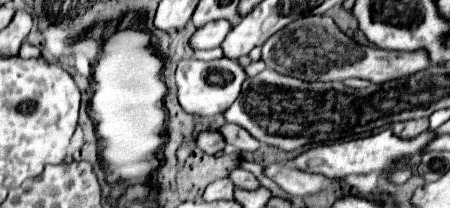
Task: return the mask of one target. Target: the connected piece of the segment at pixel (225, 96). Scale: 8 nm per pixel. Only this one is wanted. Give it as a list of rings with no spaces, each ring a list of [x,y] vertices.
[[[219,58],[211,62],[201,60],[181,60],[177,66],[177,88],[179,88],[179,104],[185,112],[195,116],[215,116],[225,112],[241,94],[241,84],[245,82],[247,72],[245,68],[233,58]]]

